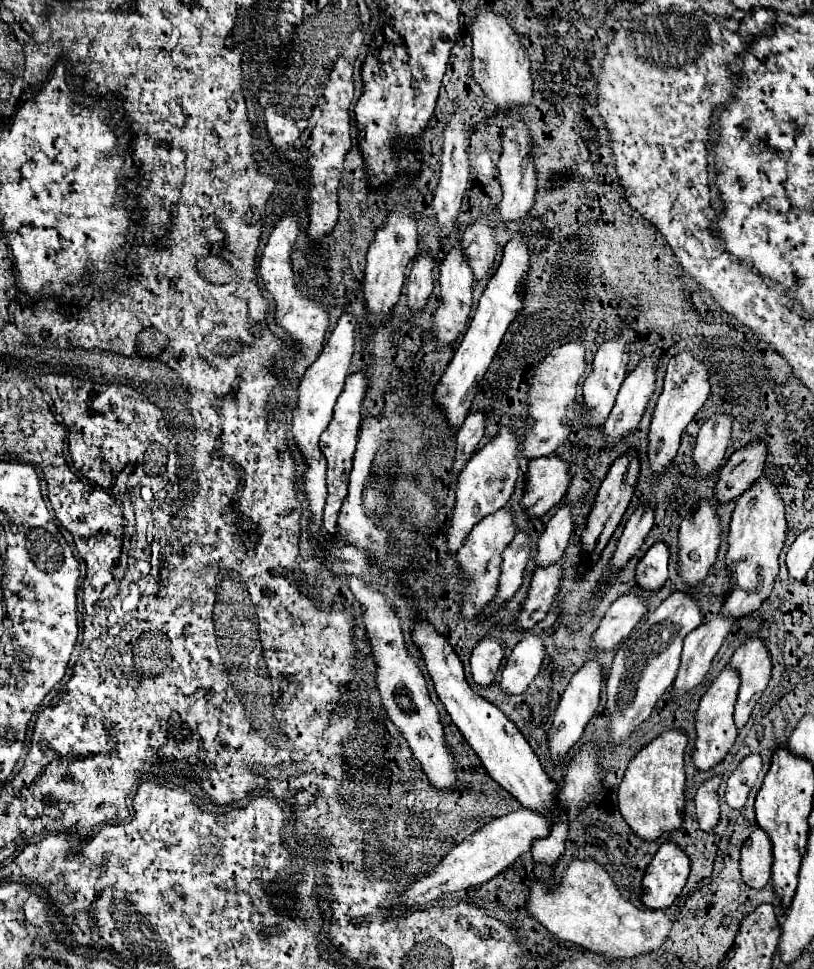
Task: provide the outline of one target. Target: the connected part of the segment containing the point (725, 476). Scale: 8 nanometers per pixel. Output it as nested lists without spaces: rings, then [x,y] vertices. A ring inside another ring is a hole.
[[[756,442],[756,444],[750,444],[748,448],[736,450],[728,458],[724,468],[720,468],[718,482],[714,488],[716,500],[724,504],[742,496],[762,476],[764,456],[766,456],[764,442]]]

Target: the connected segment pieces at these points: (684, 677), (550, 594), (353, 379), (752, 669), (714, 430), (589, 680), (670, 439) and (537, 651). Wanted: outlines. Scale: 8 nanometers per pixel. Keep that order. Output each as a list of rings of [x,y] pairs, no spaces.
[[[718,614],[710,622],[702,624],[694,632],[690,632],[684,640],[684,650],[682,650],[682,660],[680,660],[680,670],[676,674],[676,680],[672,684],[672,698],[678,698],[698,686],[702,678],[706,676],[712,658],[720,650],[728,630],[734,626],[734,620],[724,618]]]
[[[552,564],[548,568],[536,568],[528,588],[528,596],[522,602],[522,610],[514,622],[516,630],[526,632],[546,616],[560,586],[560,572],[562,572],[560,564]]]
[[[352,374],[346,378],[346,386],[344,392],[340,394],[336,406],[334,406],[334,418],[330,420],[328,428],[322,432],[320,436],[320,448],[328,460],[328,474],[326,474],[326,482],[328,482],[328,500],[326,500],[326,508],[324,508],[324,530],[328,534],[336,534],[338,532],[338,514],[342,508],[342,502],[348,494],[348,476],[352,472],[352,460],[354,460],[354,450],[356,450],[356,442],[358,442],[358,424],[360,424],[360,406],[364,400],[364,394],[368,390],[368,378],[366,374]]]
[[[750,638],[734,652],[734,656],[730,658],[730,666],[740,674],[740,690],[734,712],[734,724],[740,730],[748,722],[752,708],[768,686],[772,662],[764,642],[760,638]]]
[[[716,414],[700,428],[694,448],[694,464],[702,478],[714,474],[726,460],[726,444],[730,436],[732,420],[724,414]]]
[[[590,660],[582,670],[578,670],[568,688],[564,690],[560,704],[556,708],[554,714],[554,722],[552,728],[548,732],[548,746],[550,746],[550,760],[554,766],[562,766],[570,748],[582,738],[582,732],[586,728],[586,724],[590,722],[590,718],[596,714],[598,710],[598,702],[600,702],[600,688],[602,688],[602,666],[596,660]]]
[[[688,352],[676,354],[668,362],[664,390],[658,398],[658,404],[652,414],[652,422],[650,422],[650,432],[648,432],[648,464],[654,474],[662,474],[670,466],[670,462],[678,454],[680,436],[684,428],[690,424],[694,414],[704,406],[708,394],[710,394],[710,382],[708,382],[706,364],[696,360]]]
[[[526,636],[512,650],[500,678],[500,688],[504,694],[522,694],[528,684],[536,678],[544,658],[544,644],[538,636]]]

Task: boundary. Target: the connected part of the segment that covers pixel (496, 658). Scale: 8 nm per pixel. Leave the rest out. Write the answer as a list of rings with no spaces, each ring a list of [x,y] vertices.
[[[494,628],[490,630],[490,634],[480,640],[472,652],[472,660],[470,660],[470,666],[472,666],[472,680],[478,684],[478,686],[490,686],[496,678],[496,672],[498,672],[498,666],[502,662],[502,642],[500,642],[500,630]]]

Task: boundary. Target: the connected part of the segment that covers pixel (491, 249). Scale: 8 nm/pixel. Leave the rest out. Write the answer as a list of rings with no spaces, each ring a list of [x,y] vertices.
[[[478,220],[468,226],[468,230],[462,236],[462,252],[464,258],[468,260],[472,274],[474,274],[474,284],[478,284],[492,268],[494,256],[496,256],[496,242],[494,242],[496,230],[492,228],[490,222]]]

